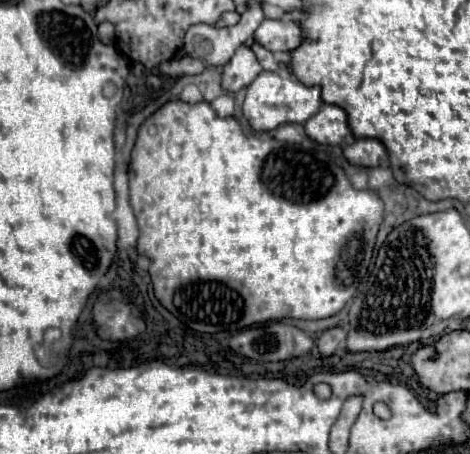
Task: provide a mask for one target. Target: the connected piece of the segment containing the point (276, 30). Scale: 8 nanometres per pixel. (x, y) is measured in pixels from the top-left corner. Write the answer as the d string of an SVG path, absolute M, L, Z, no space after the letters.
M263 20L255 40L271 52L291 52L303 44L303 28L293 20Z

